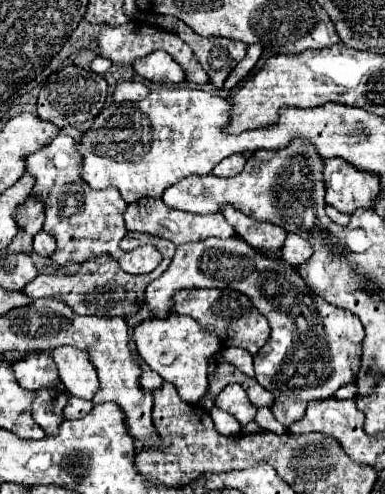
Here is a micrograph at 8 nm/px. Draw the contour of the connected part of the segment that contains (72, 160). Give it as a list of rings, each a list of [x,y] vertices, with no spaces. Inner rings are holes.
[[[56,136],[44,150],[34,152],[26,158],[26,170],[34,176],[32,194],[40,196],[46,194],[46,222],[44,232],[52,234],[58,242],[58,252],[52,254],[56,262],[68,260],[88,260],[98,254],[112,254],[118,256],[122,270],[128,274],[148,274],[160,264],[160,252],[152,245],[140,246],[129,252],[122,252],[118,242],[122,240],[126,226],[124,226],[124,210],[128,204],[122,200],[120,192],[112,186],[104,190],[90,188],[80,178],[82,156],[76,150],[76,142],[68,136]]]

